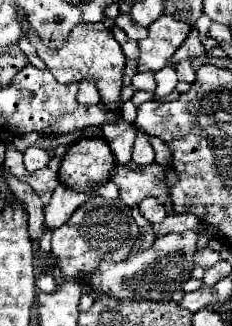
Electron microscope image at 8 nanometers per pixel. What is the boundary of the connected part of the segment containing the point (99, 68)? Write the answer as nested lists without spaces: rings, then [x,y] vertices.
[[[81,22],[81,24],[77,24],[57,50],[45,46],[41,42],[41,38],[37,38],[37,34],[33,34],[31,26],[25,26],[25,34],[27,34],[29,42],[35,46],[39,58],[45,62],[47,70],[57,78],[57,82],[69,84],[69,82],[79,82],[79,80],[91,76],[97,82],[101,102],[105,102],[111,110],[119,108],[117,102],[119,102],[119,92],[121,92],[125,56],[123,56],[121,46],[113,38],[111,30],[105,28],[103,22]]]

